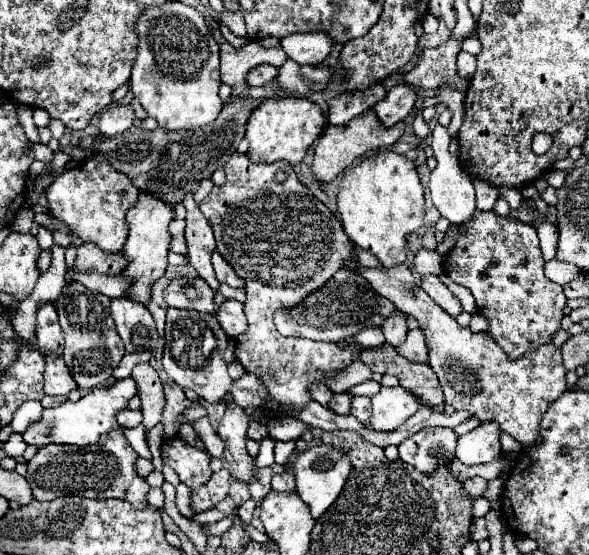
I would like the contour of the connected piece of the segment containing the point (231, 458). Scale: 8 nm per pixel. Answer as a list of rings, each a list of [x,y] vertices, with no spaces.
[[[231,393],[227,395],[227,399],[229,399],[227,411],[215,431],[225,443],[225,459],[231,465],[233,477],[241,479],[241,481],[251,481],[251,477],[255,475],[255,471],[253,471],[255,459],[249,457],[249,453],[245,449],[249,419],[247,419],[245,411],[233,401]]]

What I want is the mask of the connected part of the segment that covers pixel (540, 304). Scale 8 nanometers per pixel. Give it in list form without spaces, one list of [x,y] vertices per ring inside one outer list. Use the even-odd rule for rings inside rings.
[[[477,211],[471,221],[465,223],[465,233],[455,239],[453,249],[445,255],[443,269],[445,273],[459,285],[465,285],[475,301],[479,311],[489,321],[489,333],[493,335],[495,343],[507,351],[509,357],[521,357],[525,351],[535,351],[539,345],[551,343],[553,335],[561,329],[563,319],[563,307],[567,303],[567,297],[563,295],[563,289],[549,281],[543,273],[545,261],[539,249],[539,237],[533,225],[521,223],[517,219],[499,217],[495,211]]]

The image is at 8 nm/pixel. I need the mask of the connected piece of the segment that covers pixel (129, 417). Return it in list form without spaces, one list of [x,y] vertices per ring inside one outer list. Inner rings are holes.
[[[123,409],[117,413],[117,423],[121,427],[137,427],[143,421],[141,411],[131,411],[131,409]]]

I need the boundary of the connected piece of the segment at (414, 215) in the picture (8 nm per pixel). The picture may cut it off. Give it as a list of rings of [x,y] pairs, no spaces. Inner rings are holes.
[[[379,151],[365,157],[343,175],[337,193],[337,209],[343,231],[355,245],[373,253],[383,267],[403,263],[407,237],[423,225],[425,215],[423,187],[413,161],[393,151]]]

